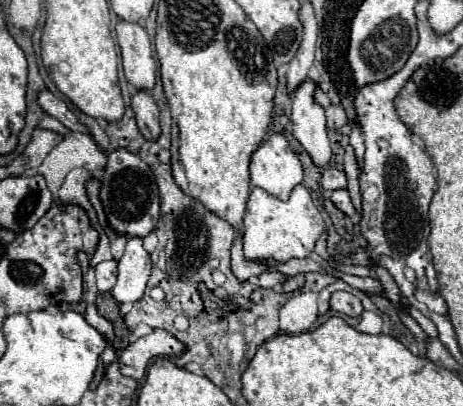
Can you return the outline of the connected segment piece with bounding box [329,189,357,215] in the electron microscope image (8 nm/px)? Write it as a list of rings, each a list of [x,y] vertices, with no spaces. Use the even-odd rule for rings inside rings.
[[[335,189],[335,191],[331,191],[329,199],[331,199],[331,201],[335,203],[335,207],[339,207],[345,215],[355,215],[355,213],[357,213],[355,207],[353,207],[353,203],[351,203],[351,199],[349,199],[347,189]]]

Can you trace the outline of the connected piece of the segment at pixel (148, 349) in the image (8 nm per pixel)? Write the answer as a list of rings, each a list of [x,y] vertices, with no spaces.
[[[155,329],[151,335],[145,335],[135,343],[131,343],[129,347],[125,347],[117,363],[119,363],[119,371],[125,377],[139,381],[145,375],[147,363],[153,357],[157,355],[171,357],[171,355],[181,355],[183,351],[185,351],[185,345],[181,341],[177,341],[173,335],[169,335],[163,329]]]

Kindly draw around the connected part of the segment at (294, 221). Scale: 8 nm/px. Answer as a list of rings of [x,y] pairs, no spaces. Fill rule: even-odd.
[[[297,185],[287,201],[281,201],[269,195],[265,189],[255,187],[247,201],[245,213],[245,235],[243,235],[243,249],[245,257],[261,261],[261,259],[277,259],[287,261],[293,257],[309,257],[313,251],[319,235],[325,229],[325,221],[321,211],[315,207],[311,193],[305,185]]]

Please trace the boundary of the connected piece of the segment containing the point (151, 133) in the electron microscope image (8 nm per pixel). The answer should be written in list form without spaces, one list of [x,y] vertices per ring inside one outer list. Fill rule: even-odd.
[[[135,91],[131,95],[131,107],[135,111],[135,119],[137,119],[137,125],[143,133],[145,139],[153,139],[157,137],[159,131],[159,109],[155,105],[155,99],[149,91]]]

